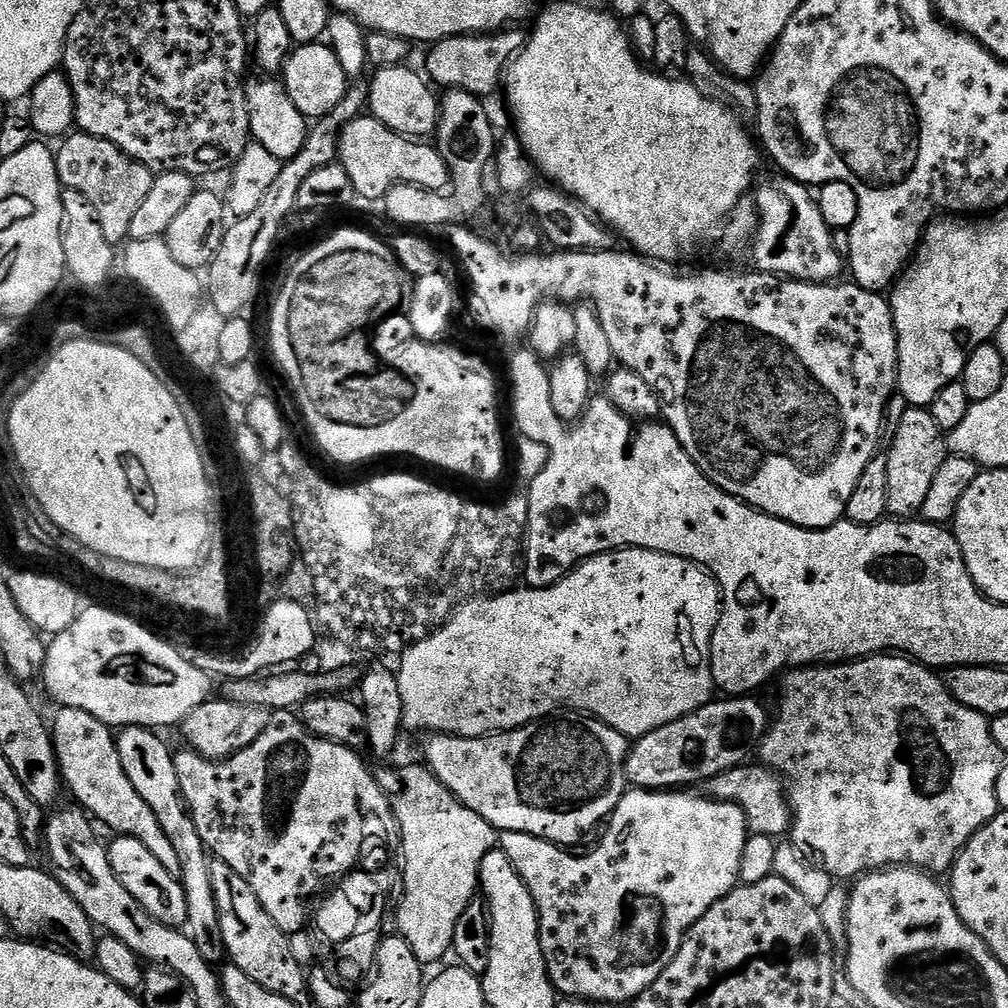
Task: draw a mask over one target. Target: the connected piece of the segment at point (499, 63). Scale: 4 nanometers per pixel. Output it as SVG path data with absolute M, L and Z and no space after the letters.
M501 30L474 36L451 36L445 40L437 40L427 49L427 79L433 85L441 84L441 89L444 90L460 88L475 96L488 98L499 84L501 87L509 64L522 51L525 43L525 33L520 33L520 30Z

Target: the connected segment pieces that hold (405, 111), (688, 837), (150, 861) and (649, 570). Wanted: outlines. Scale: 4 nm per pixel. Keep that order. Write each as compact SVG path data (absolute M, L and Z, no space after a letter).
M408 66L399 68L377 68L374 75L376 77L370 80L368 90L368 108L371 115L381 120L390 130L394 130L399 136L409 138L428 138L436 131L436 125L440 122L440 100L435 96L433 85L429 83L423 75L411 72Z
M628 790L618 802L618 806L612 811L606 827L603 829L604 837L600 840L600 845L593 852L588 852L585 856L571 856L571 851L565 850L561 845L552 844L549 840L543 840L537 836L531 836L525 832L500 832L498 836L498 846L514 862L514 870L526 882L530 890L530 898L534 898L534 906L538 914L538 926L540 927L540 945L542 954L546 962L548 977L552 979L552 987L556 989L561 997L574 1000L591 1000L597 1005L600 1004L624 1004L636 999L662 970L678 954L678 946L682 946L684 936L714 906L714 902L731 892L737 887L740 879L740 859L742 850L746 846L749 838L748 823L746 814L736 804L722 802L711 799L703 794L691 796L688 790Z
M117 835L113 844L107 845L110 866L114 866L114 874L118 874L118 882L134 894L134 898L149 912L158 922L165 924L167 928L183 929L187 925L186 918L186 894L184 888L180 885L177 876L170 874L142 842L138 842L129 836Z
M618 548L614 552L603 552L597 556L591 556L588 560L584 560L577 564L575 568L569 570L567 574L560 579L557 584L552 585L550 588L529 588L527 586L519 586L520 588L513 587L511 590L501 591L500 596L488 596L489 594L481 595L479 598L473 598L467 604L460 605L456 609L456 615L444 625L443 628L437 628L433 631L432 635L427 636L422 642L412 645L410 648L404 649L402 655L399 657L400 668L395 669L396 681L398 682L398 694L402 694L402 706L404 707L404 728L421 728L422 731L428 732L427 734L443 734L446 736L487 736L497 732L510 732L514 728L520 728L524 724L533 724L535 720L545 719L549 715L550 710L555 704L565 704L565 709L579 710L581 713L595 716L597 720L606 722L614 730L618 730L618 734L629 738L639 738L650 734L654 730L658 730L658 726L666 726L670 722L674 722L683 716L689 716L694 710L698 710L702 706L713 703L714 685L712 683L712 635L720 621L720 586L712 577L711 572L707 568L700 567L692 560L686 558L678 558L670 554L662 554L654 550L646 550L645 548Z

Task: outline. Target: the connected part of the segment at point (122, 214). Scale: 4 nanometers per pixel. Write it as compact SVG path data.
M76 130L65 135L59 144L60 149L57 147L54 155L61 185L78 190L78 194L83 194L94 205L94 210L98 210L98 223L102 225L106 242L114 246L123 245L130 237L130 222L134 222L134 214L138 214L142 202L146 202L150 194L154 173L142 162L130 158L130 154L114 146L114 142L94 138L94 134Z

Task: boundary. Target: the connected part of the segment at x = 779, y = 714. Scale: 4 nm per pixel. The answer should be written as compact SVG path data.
M877 654L866 656L863 660L849 660L847 664L794 668L783 673L779 681L780 709L774 712L764 739L759 741L758 756L760 752L759 759L786 781L794 813L790 843L837 881L852 882L869 872L893 866L914 868L929 874L947 873L970 838L974 838L974 834L978 834L978 830L982 830L982 826L986 826L986 822L993 820L1001 811L996 787L998 774L1006 762L1006 753L1000 749L998 742L994 742L989 717L962 706L962 702L950 695L945 681L936 676L939 675L933 669L903 654Z

